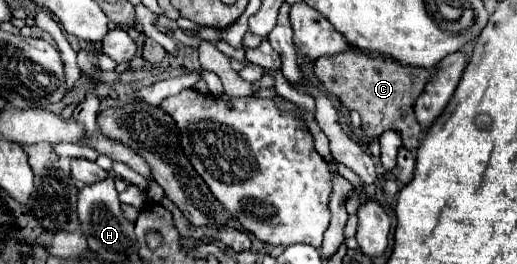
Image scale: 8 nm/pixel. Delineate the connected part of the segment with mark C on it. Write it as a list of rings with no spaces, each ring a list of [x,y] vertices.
[[[345,51],[333,57],[320,57],[314,63],[314,72],[329,95],[337,97],[349,111],[357,111],[359,115],[369,117],[371,137],[395,129],[401,131],[403,145],[409,151],[419,147],[421,125],[413,115],[413,105],[423,93],[425,85],[435,77],[437,67],[431,67],[431,71],[403,67],[397,63],[387,63],[383,59],[369,59],[355,51]]]

